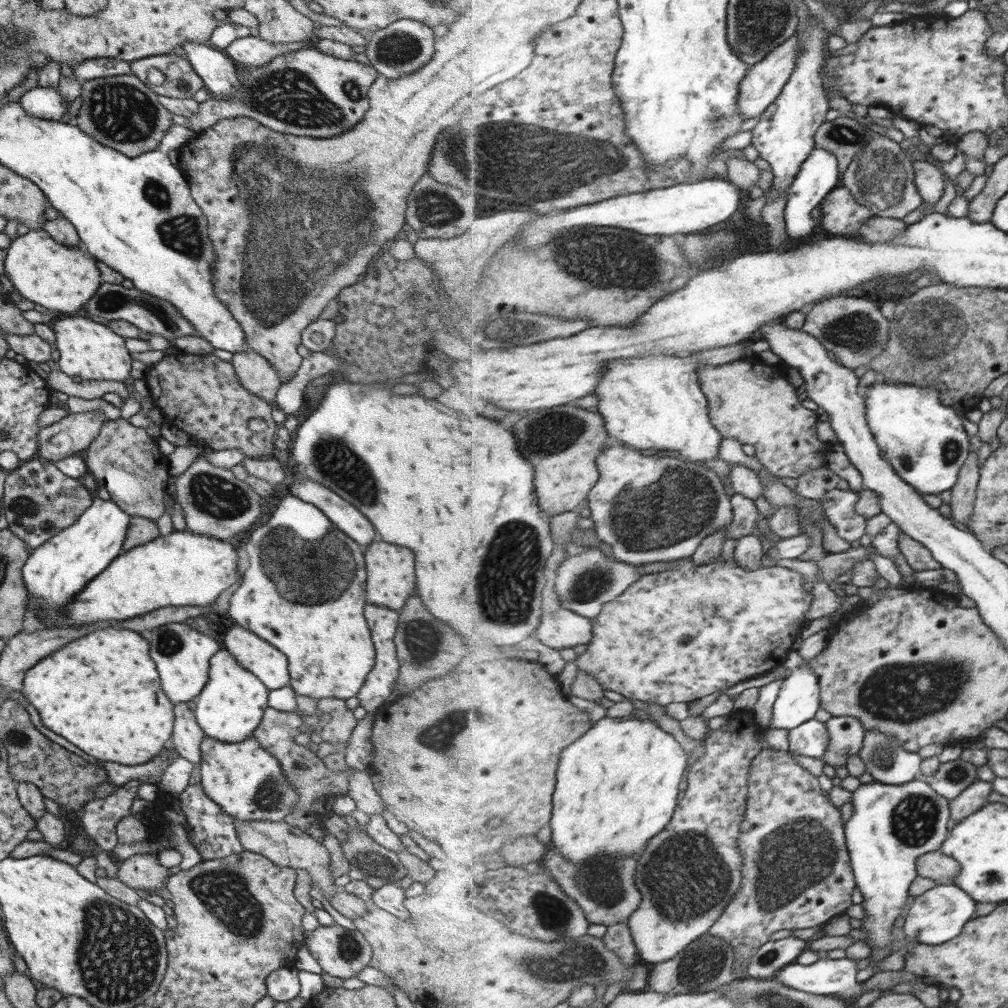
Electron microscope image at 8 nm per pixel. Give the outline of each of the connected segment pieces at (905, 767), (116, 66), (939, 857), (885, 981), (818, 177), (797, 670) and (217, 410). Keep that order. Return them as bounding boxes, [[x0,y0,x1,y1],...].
[[859,730,924,785],[73,58,130,80],[918,850,962,884],[774,957,901,1002],[787,146,843,239],[767,650,823,730],[143,353,278,459]]

